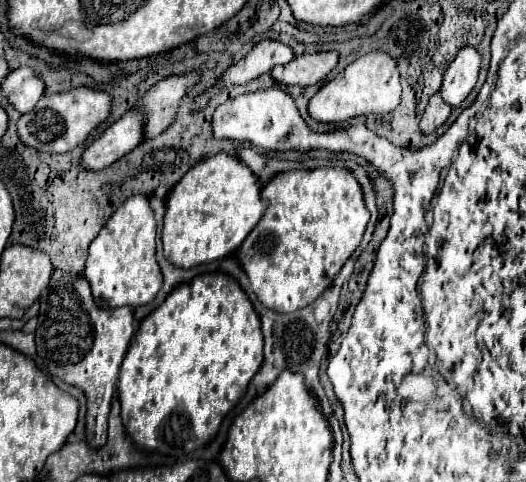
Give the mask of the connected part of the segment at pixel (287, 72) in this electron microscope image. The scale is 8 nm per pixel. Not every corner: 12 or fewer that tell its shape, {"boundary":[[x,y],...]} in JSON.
{"boundary":[[305,53],[271,69],[283,85],[315,85],[339,53]]}

